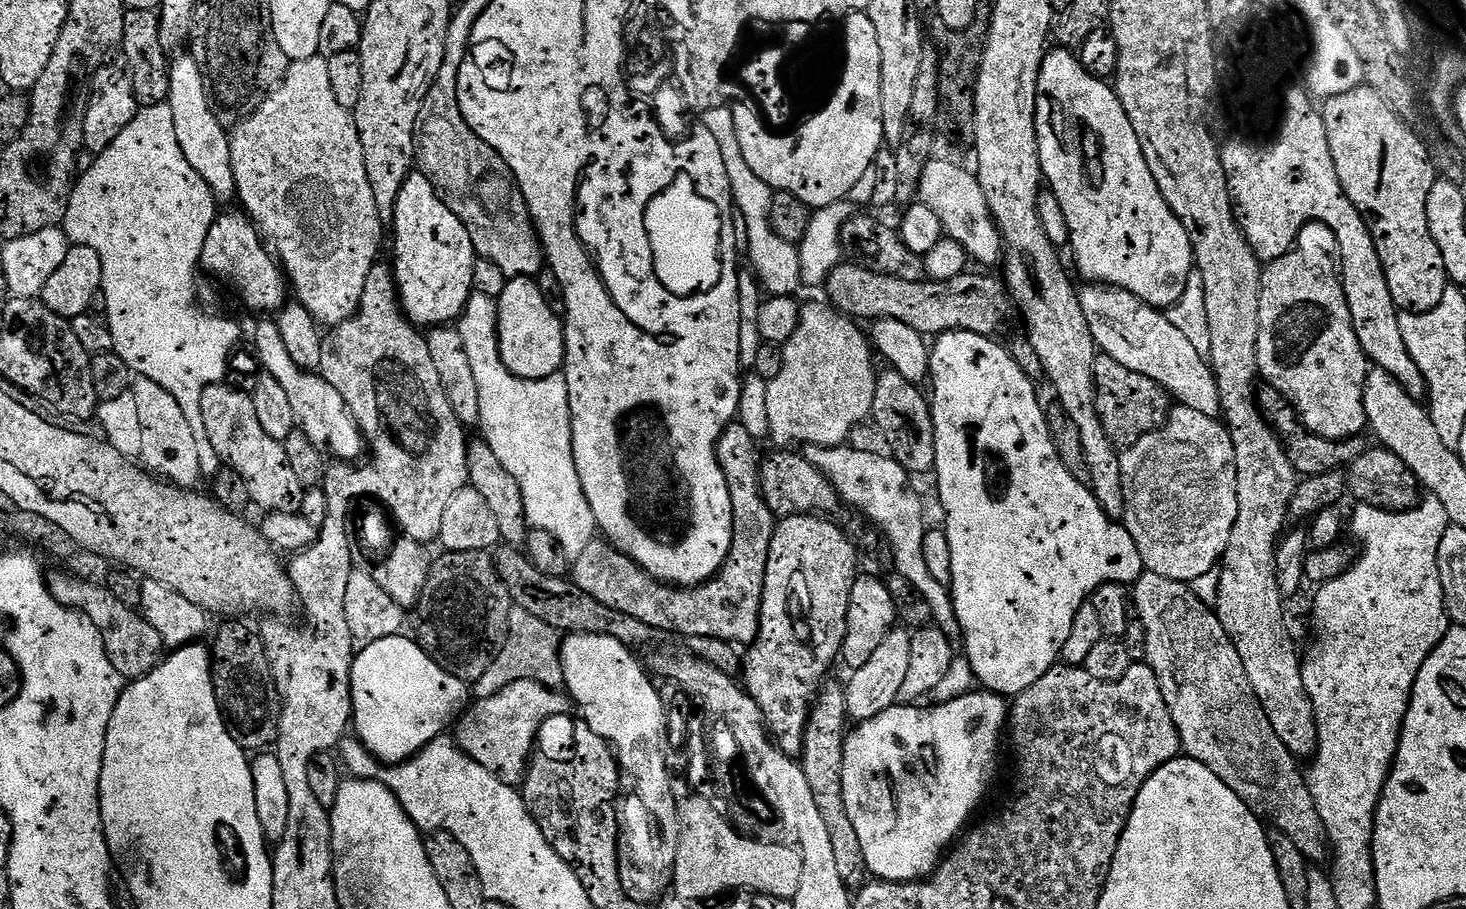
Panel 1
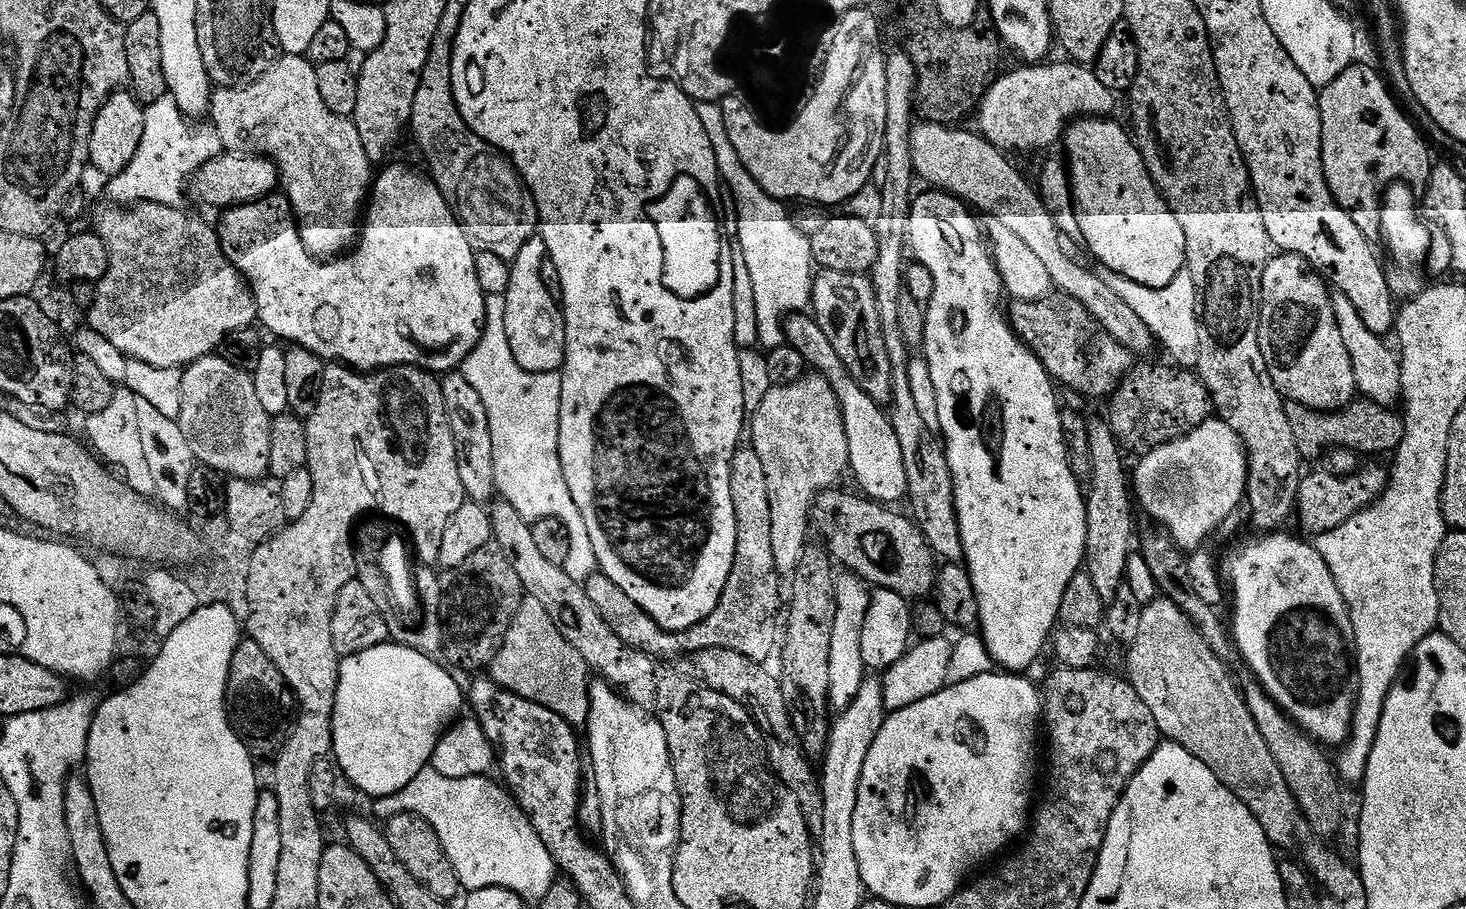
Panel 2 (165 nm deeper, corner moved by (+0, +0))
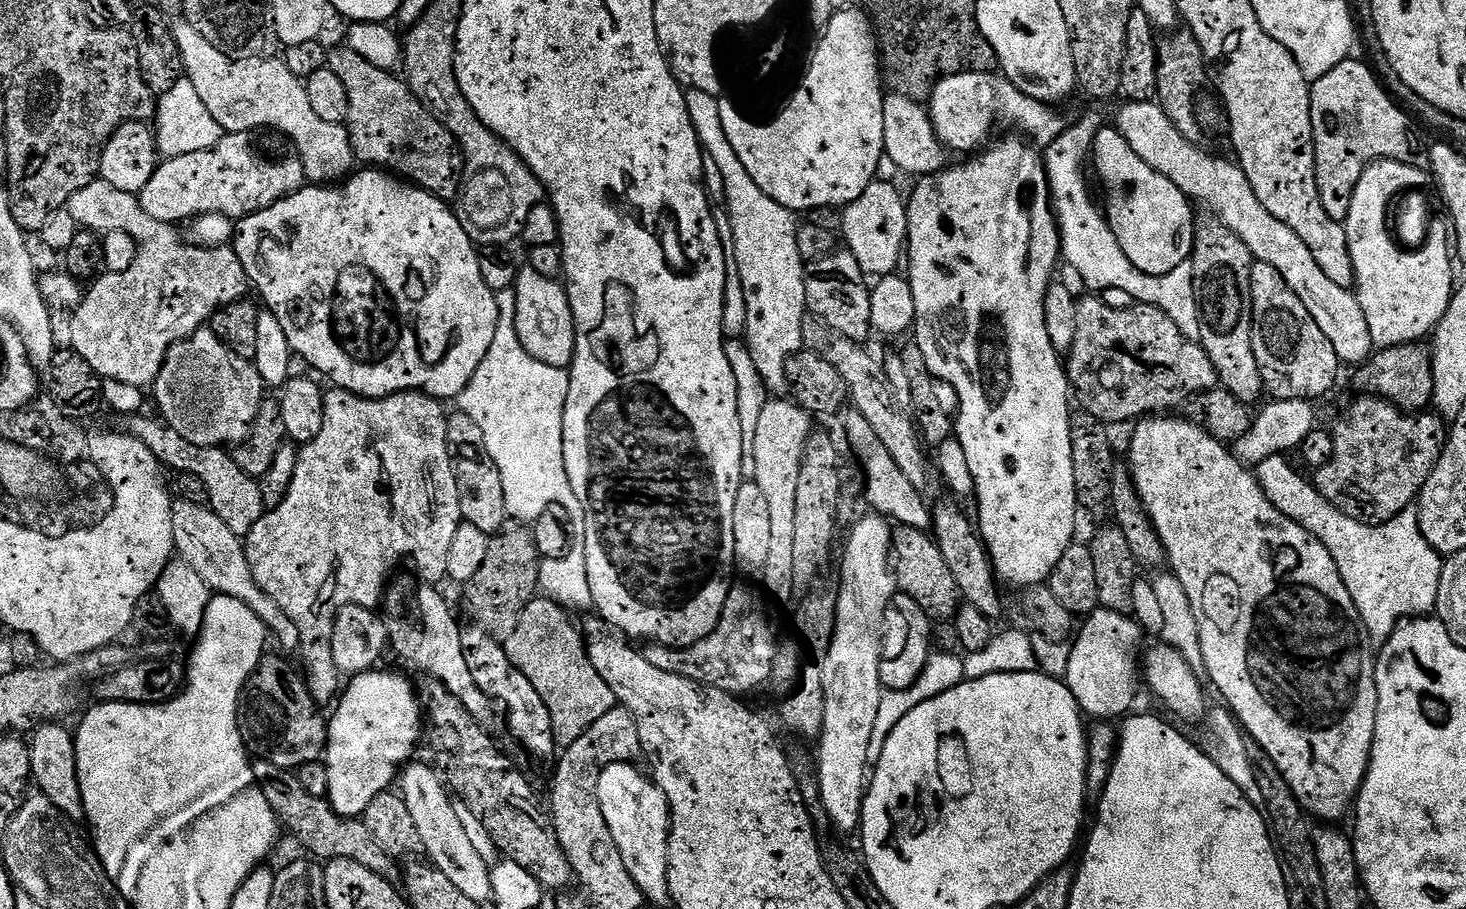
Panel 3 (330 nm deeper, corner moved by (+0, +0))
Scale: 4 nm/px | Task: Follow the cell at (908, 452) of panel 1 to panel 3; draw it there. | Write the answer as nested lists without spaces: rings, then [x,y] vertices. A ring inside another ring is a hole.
[[[837,250],[831,256],[822,256],[813,259],[806,268],[806,294],[808,295],[807,311],[815,314],[819,319],[823,320],[834,330],[838,330],[838,334],[842,334],[851,340],[861,342],[867,341],[868,335],[873,335],[874,329],[872,319],[868,313],[868,304],[872,301],[872,288],[867,284],[866,275],[862,266],[858,264],[854,253],[849,250]]]

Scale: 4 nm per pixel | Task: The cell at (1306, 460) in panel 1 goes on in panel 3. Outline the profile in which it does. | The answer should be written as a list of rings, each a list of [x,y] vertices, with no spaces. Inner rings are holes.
[[[1413,342],[1373,351],[1366,363],[1357,367],[1360,368],[1356,372],[1356,384],[1360,387],[1359,391],[1388,400],[1402,412],[1423,413],[1427,409],[1424,407],[1432,404],[1434,394],[1433,353],[1429,349],[1427,352],[1424,346],[1423,343]]]

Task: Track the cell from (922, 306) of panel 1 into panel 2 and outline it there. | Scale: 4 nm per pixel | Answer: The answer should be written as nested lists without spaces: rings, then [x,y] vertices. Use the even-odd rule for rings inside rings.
[[[1053,294],[1041,300],[1013,299],[1006,315],[1012,331],[1042,362],[1057,385],[1065,384],[1086,398],[1111,397],[1134,367],[1133,353],[1116,341],[1073,296]]]

